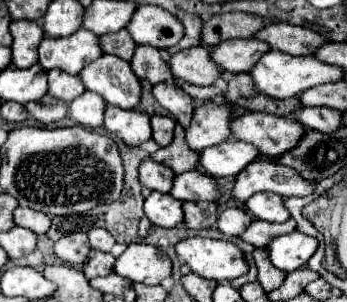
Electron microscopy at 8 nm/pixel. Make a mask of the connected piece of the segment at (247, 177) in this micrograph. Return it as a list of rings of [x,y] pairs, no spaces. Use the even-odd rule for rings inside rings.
[[[260,158],[248,164],[236,176],[232,198],[238,202],[246,202],[256,192],[274,192],[284,198],[308,196],[314,192],[314,182],[302,178],[296,170],[282,166],[276,160]]]

